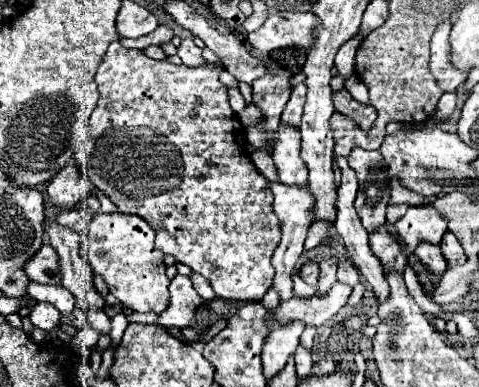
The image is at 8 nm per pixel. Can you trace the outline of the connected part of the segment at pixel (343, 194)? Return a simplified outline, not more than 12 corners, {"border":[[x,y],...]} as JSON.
{"border":[[335,154],[341,170],[335,228],[379,302],[389,284],[369,250],[355,208],[357,174]]}

